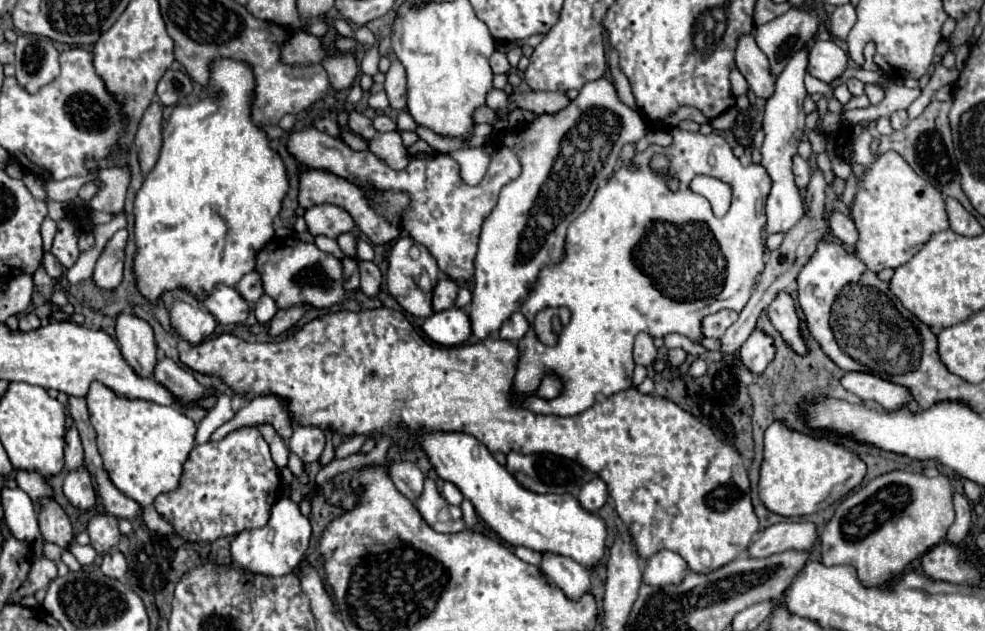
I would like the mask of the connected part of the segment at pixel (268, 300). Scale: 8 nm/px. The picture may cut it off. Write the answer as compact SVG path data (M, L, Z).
M262 295L260 299L258 299L258 303L256 303L256 307L254 307L254 315L256 315L256 319L258 319L258 323L268 323L272 317L274 317L274 313L276 313L278 309L276 309L276 305L274 305L274 301L272 301L272 297L268 297L268 295Z

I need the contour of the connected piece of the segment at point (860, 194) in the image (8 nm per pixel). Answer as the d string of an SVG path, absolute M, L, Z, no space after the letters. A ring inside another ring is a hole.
M888 151L880 157L876 157L876 161L866 171L866 175L862 179L862 187L854 195L852 219L858 229L858 241L854 245L854 253L868 269L872 269L876 273L886 267L896 269L896 267L904 265L906 261L910 261L916 255L916 249L920 249L920 245L924 245L924 241L928 241L928 237L932 233L948 229L948 217L946 217L944 199L942 199L940 191L936 187L928 185L928 181L924 181L922 177L918 177L912 171L912 167L904 161L904 157L898 155L896 151Z

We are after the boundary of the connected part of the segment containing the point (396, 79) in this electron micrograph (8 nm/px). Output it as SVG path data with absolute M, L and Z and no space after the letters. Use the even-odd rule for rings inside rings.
M392 59L392 67L386 73L384 91L390 99L390 107L398 111L406 109L406 71L398 59Z

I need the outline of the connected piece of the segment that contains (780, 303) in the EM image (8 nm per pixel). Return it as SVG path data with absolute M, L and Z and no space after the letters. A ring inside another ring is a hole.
M786 291L778 293L772 301L772 305L768 305L766 311L768 311L768 317L770 317L772 325L782 333L784 341L796 353L806 353L806 345L804 345L802 335L798 331L798 315L796 315L792 297Z

